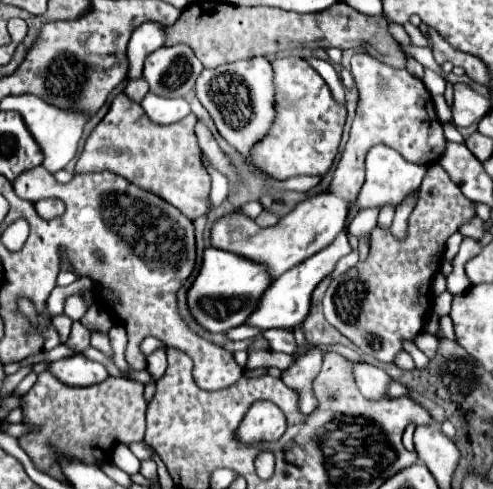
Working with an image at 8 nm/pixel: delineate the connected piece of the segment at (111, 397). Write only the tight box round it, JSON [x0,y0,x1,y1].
[19,373,145,471]

